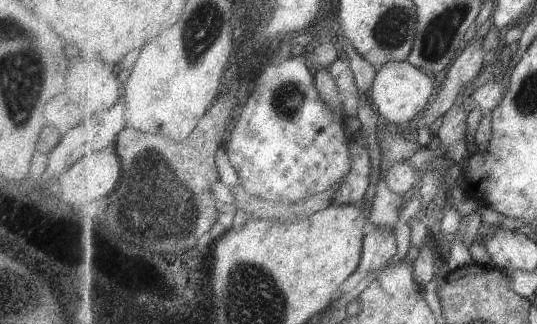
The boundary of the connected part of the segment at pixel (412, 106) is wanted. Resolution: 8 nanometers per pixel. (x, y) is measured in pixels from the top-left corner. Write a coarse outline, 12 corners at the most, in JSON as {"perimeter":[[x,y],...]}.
{"perimeter":[[405,62],[377,73],[370,104],[409,127],[437,91],[430,73]]}

